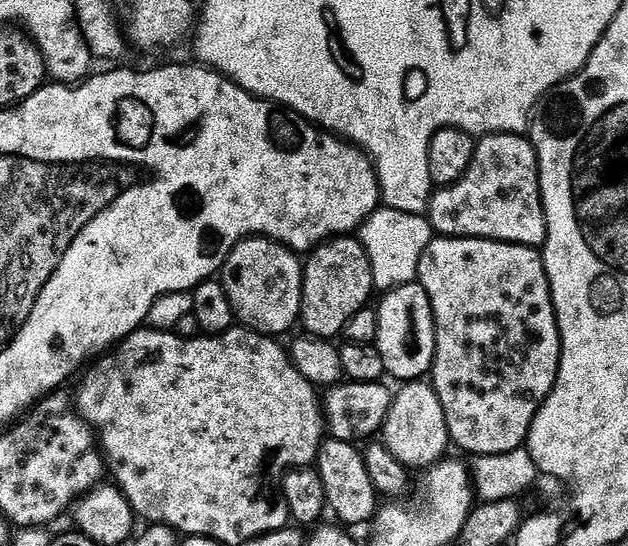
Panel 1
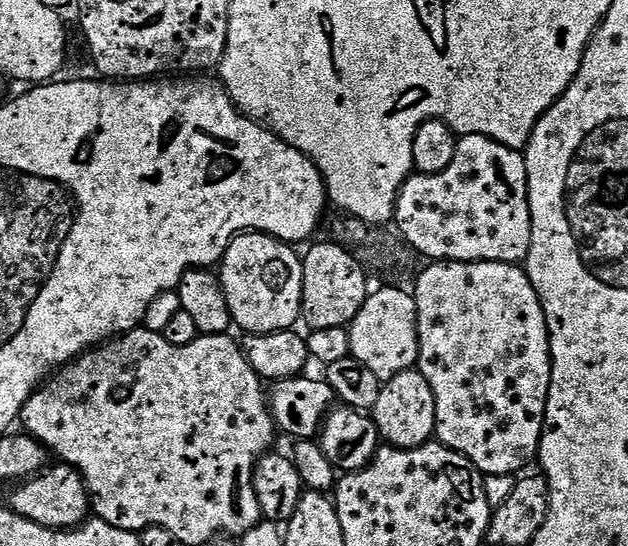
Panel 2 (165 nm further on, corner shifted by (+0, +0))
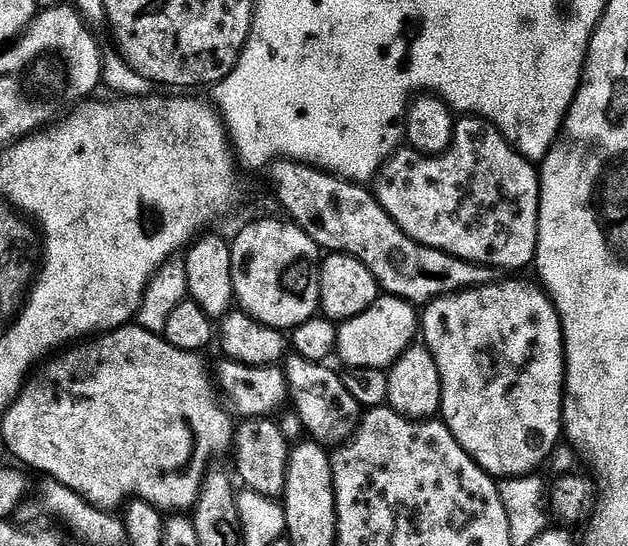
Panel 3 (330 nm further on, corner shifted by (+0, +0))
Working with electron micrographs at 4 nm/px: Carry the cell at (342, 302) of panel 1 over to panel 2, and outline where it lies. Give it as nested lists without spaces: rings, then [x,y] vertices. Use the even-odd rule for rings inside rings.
[[[331,243],[316,244],[302,256],[304,277],[300,315],[303,323],[308,323],[312,330],[348,328],[370,295],[368,276],[364,273],[365,265],[345,245]]]

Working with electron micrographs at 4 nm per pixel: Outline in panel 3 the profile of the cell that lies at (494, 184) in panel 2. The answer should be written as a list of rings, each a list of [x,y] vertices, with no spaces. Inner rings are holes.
[[[460,118],[455,121],[452,134],[452,145],[443,156],[429,156],[427,158],[419,152],[400,150],[389,159],[388,163],[378,173],[378,199],[380,205],[394,218],[394,222],[414,242],[418,242],[427,248],[433,248],[439,252],[445,252],[447,256],[454,256],[457,260],[467,260],[470,264],[478,264],[489,270],[495,268],[524,268],[533,263],[536,258],[536,239],[538,238],[538,222],[540,221],[540,173],[537,165],[524,157],[521,152],[509,144],[493,125],[479,118]]]

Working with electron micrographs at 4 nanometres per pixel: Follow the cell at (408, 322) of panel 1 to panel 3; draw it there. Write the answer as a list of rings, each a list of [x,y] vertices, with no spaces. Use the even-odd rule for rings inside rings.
[[[382,294],[362,314],[339,325],[336,351],[349,368],[370,366],[387,370],[408,348],[413,347],[415,340],[412,339],[415,336],[417,339],[417,309],[409,301],[401,300],[399,296]]]

